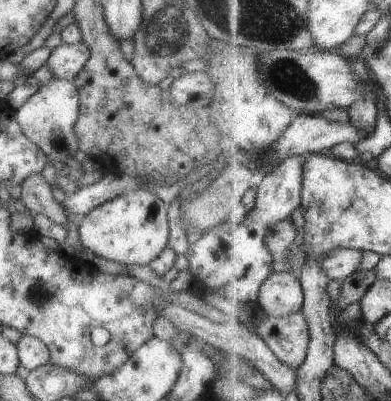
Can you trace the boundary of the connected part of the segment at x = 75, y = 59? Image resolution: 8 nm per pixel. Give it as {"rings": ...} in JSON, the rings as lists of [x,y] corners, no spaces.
{"rings":[[[81,41],[76,44],[63,44],[53,48],[45,65],[50,69],[53,78],[72,80],[85,65],[89,50]]]}

